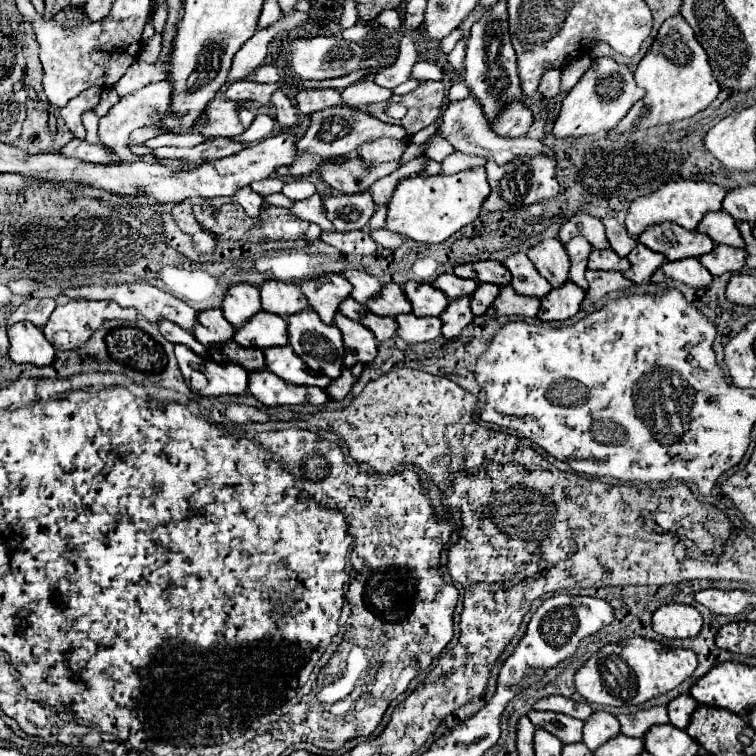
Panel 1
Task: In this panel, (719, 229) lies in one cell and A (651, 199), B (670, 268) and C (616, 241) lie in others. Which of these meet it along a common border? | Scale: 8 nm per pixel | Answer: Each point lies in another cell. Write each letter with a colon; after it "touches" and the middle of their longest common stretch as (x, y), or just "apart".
A: touches (704, 215)
B: apart
C: apart

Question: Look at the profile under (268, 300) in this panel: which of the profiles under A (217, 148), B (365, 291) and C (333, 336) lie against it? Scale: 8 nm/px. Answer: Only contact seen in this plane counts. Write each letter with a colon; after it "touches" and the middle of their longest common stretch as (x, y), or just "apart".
A: apart
B: apart
C: touches (297, 311)

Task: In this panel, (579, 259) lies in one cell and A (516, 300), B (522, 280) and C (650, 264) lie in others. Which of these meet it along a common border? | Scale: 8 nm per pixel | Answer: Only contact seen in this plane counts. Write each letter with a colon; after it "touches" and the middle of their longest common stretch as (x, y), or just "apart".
A: apart
B: apart
C: apart

